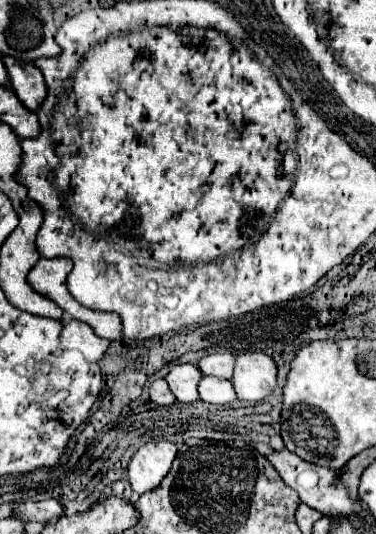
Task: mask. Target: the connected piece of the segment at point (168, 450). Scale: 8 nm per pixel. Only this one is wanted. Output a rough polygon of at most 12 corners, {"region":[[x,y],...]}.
{"region":[[172,441],[142,445],[128,463],[136,493],[152,491],[170,471]]}

